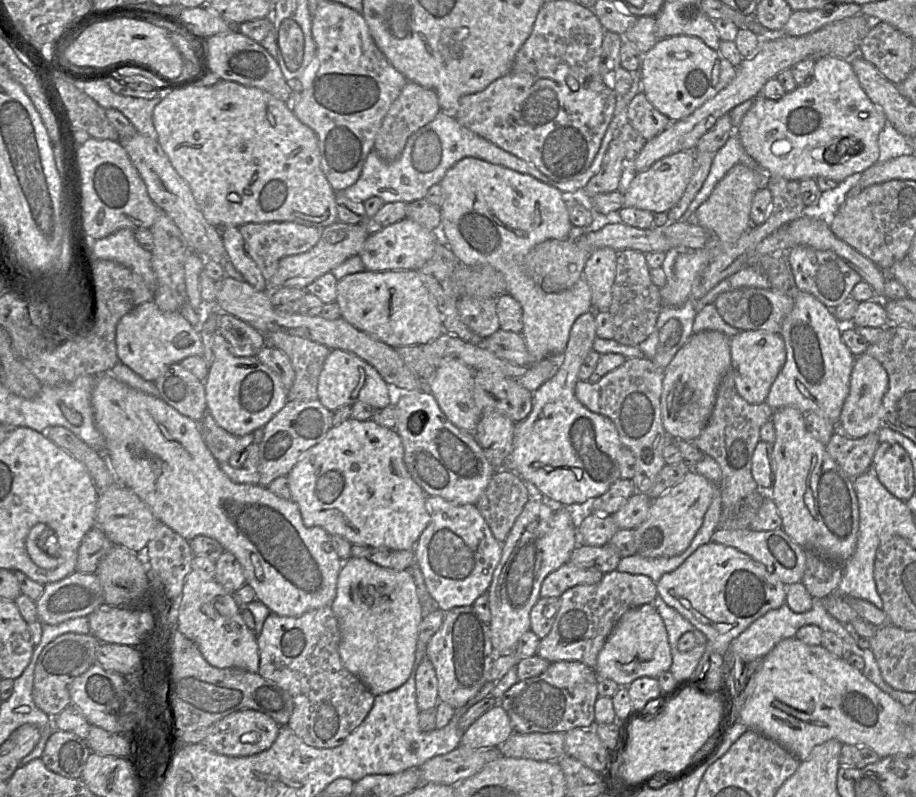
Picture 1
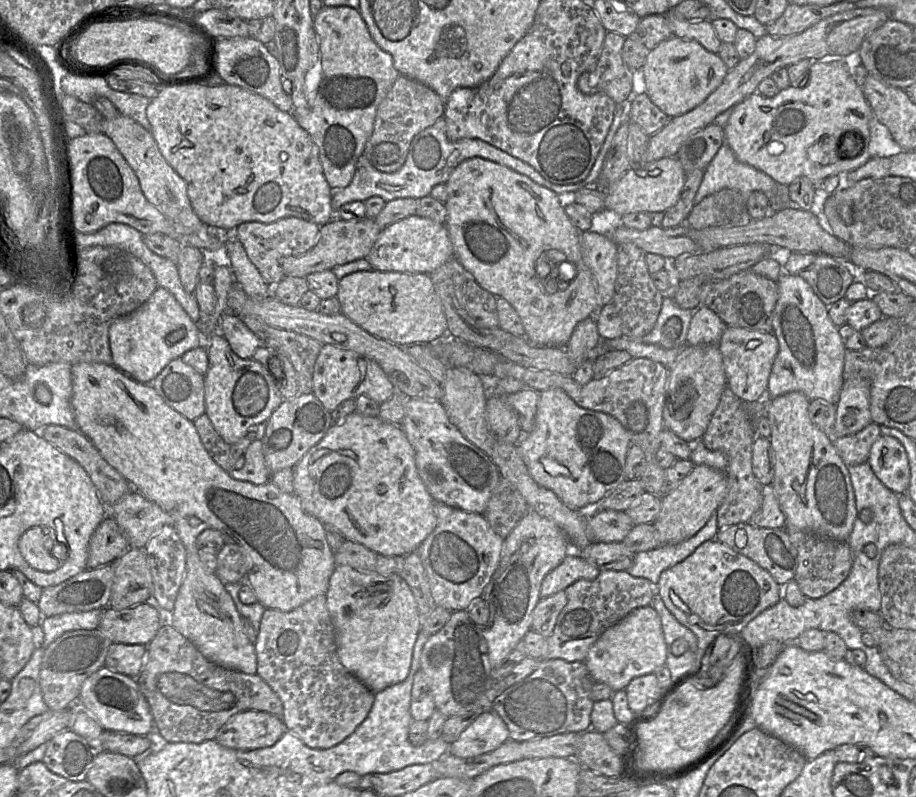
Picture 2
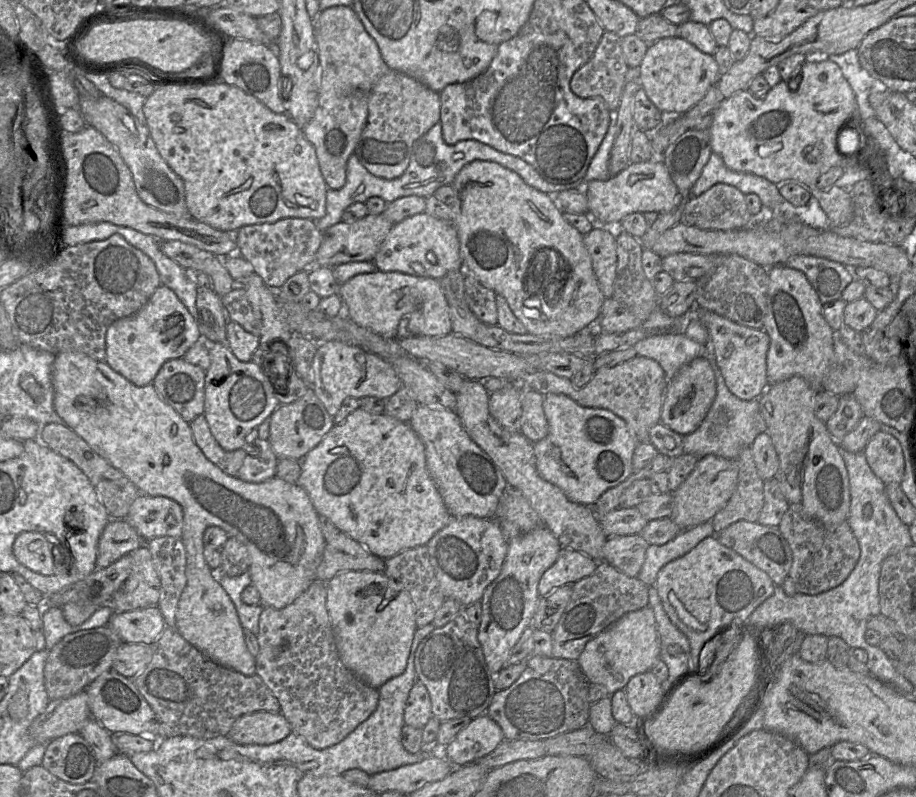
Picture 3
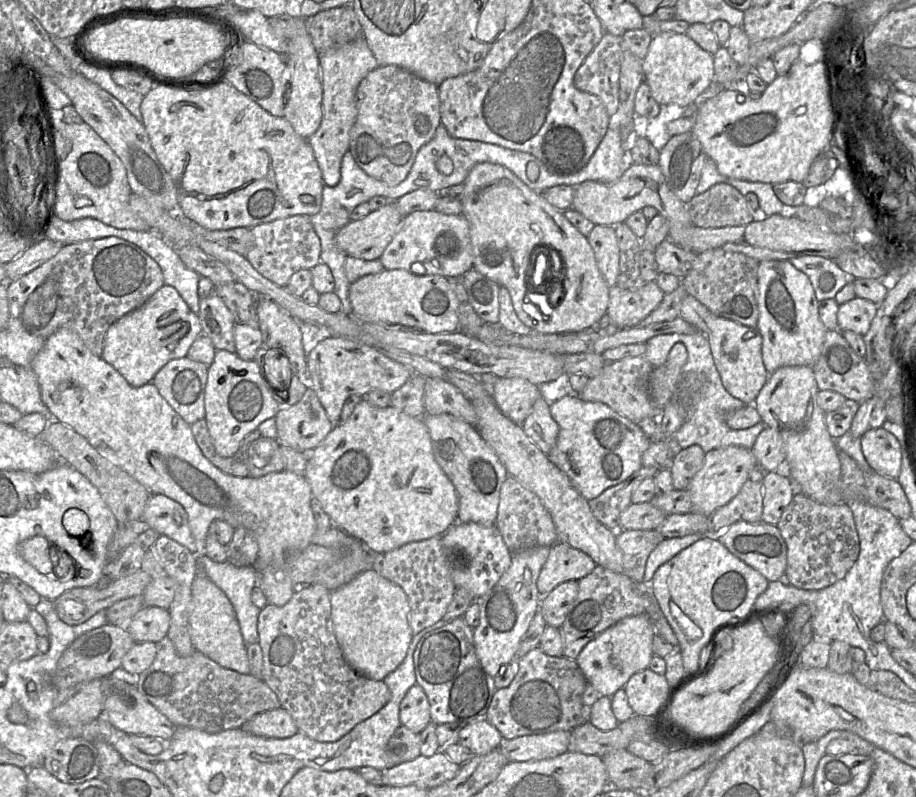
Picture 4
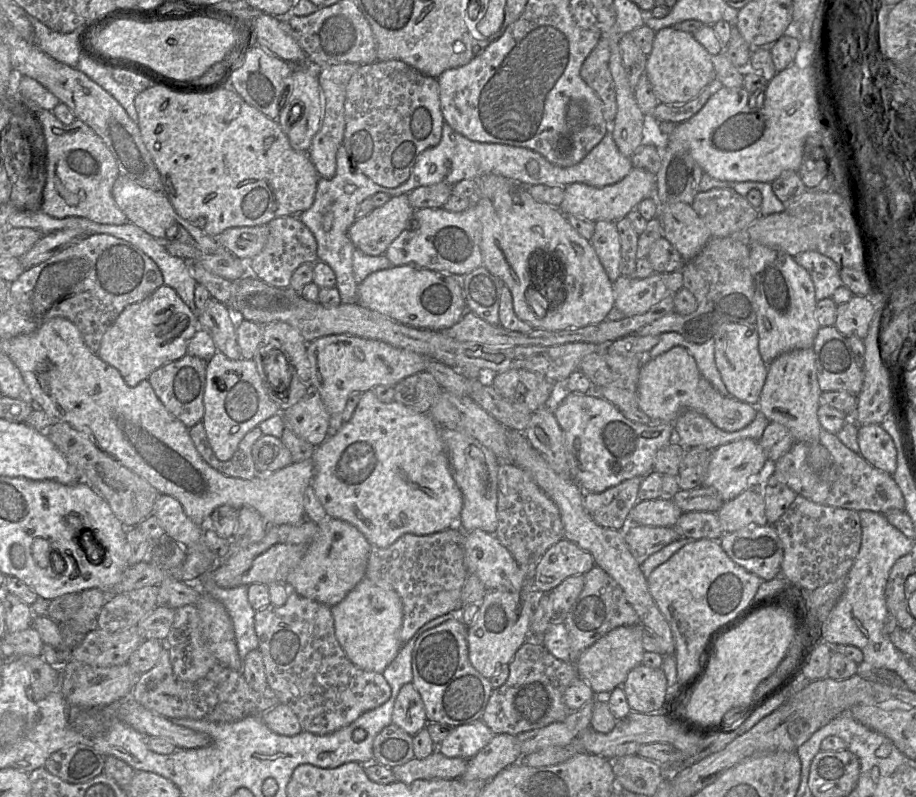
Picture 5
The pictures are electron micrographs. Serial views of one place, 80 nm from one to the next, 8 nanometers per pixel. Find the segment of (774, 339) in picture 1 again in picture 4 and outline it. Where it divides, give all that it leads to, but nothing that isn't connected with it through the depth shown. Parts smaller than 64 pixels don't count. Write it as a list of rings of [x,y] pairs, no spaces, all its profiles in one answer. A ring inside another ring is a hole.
[[[690,294],[682,300],[680,316],[709,339],[714,363],[725,389],[745,404],[753,404],[769,376],[762,359],[763,338],[758,328],[716,316]]]

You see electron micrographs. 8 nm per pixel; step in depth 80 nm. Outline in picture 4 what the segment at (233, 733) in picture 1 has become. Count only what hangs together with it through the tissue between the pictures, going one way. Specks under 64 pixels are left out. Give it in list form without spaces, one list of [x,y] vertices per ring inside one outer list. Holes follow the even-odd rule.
[[[283,707],[259,713],[241,728],[251,734],[269,738],[289,738],[299,732],[292,716]]]

